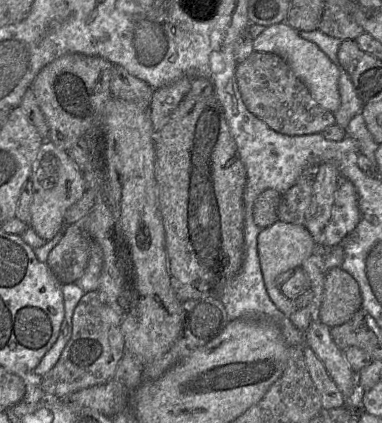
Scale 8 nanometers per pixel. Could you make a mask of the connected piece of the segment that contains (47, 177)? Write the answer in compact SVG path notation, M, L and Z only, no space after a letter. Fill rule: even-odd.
M50 140L44 141L33 164L30 180L33 184L33 199L30 207L29 226L45 241L52 239L64 226L66 211L78 202L87 190L83 172L68 155Z

